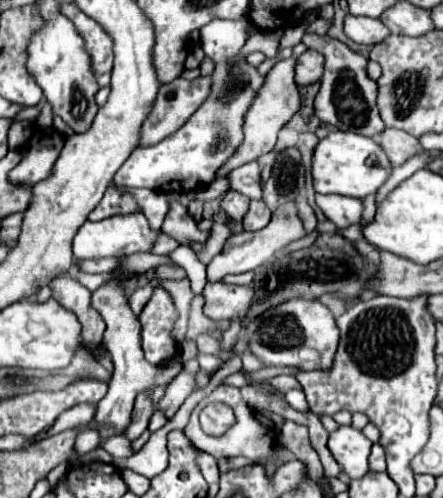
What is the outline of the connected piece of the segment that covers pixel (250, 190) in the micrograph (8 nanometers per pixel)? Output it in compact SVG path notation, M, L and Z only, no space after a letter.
M247 162L227 174L229 190L235 190L247 198L261 198L261 182L259 182L259 166L257 162Z

